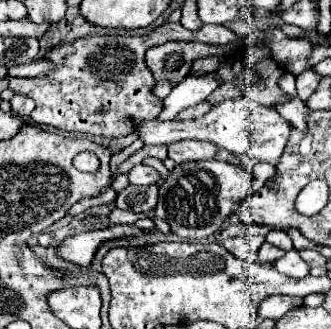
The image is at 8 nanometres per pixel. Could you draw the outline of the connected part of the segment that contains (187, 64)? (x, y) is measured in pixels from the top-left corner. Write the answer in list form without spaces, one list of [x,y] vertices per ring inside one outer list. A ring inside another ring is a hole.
[[[165,42],[161,46],[153,46],[145,54],[147,68],[153,72],[155,80],[171,78],[171,80],[183,80],[191,72],[191,62],[195,58],[205,56],[241,56],[241,50],[233,52],[237,48],[237,42],[227,46],[209,46],[199,42]]]

